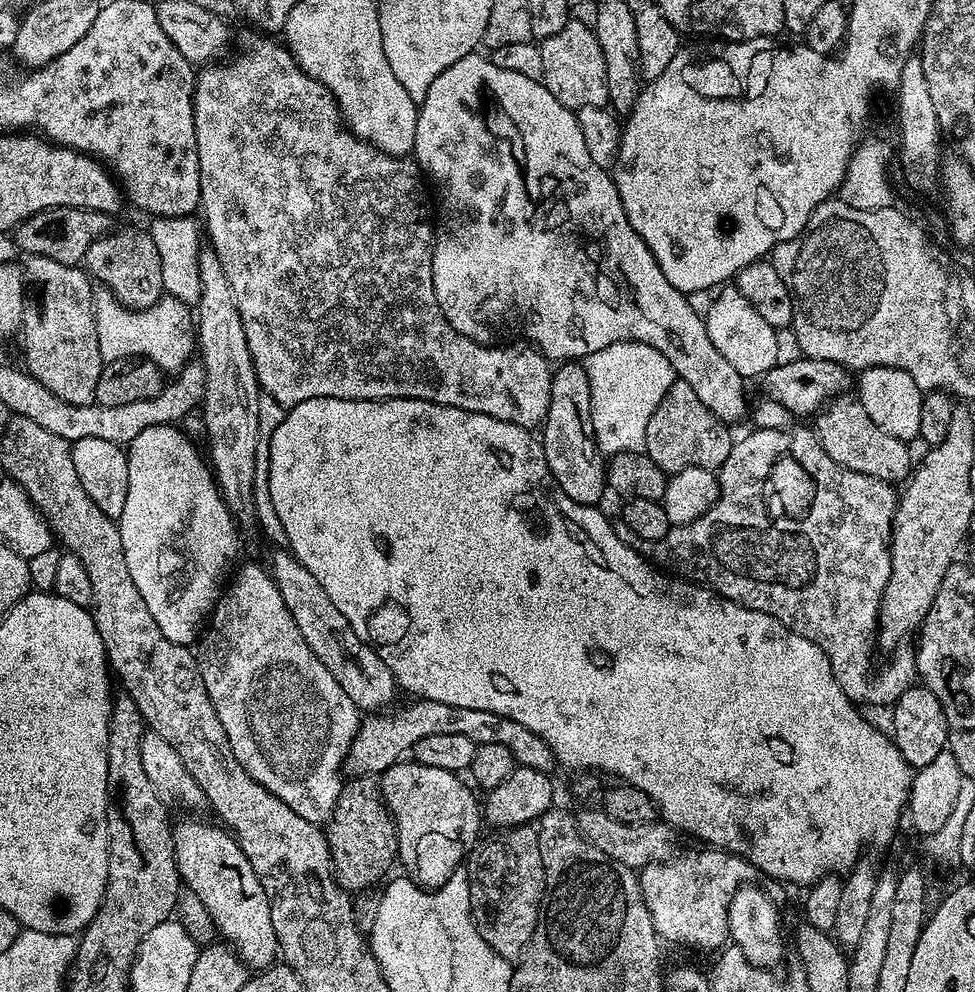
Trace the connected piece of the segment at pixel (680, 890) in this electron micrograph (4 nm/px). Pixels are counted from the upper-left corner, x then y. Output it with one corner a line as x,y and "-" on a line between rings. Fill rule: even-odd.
704,851
708,852
692,852
689,856
680,854
660,864
648,864
639,869
638,879
657,936
676,944
689,944
692,948
720,950
729,939
730,898
734,898
740,888
755,885
758,873
753,864
732,852

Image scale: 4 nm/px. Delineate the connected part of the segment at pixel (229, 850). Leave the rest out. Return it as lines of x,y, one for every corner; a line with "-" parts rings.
176,820
172,829
176,865
180,871
181,881
210,910
210,918
214,922
217,933
226,941
229,948
236,953
244,967
249,970
271,968
278,960
274,922
270,922
270,902
266,898
266,890
262,890
262,882
258,882
258,874
250,866
246,854
238,846
235,836
215,823
203,824
200,820

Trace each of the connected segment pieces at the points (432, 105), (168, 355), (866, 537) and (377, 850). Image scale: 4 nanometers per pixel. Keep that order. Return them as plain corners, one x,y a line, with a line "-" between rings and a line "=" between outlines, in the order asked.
473,54
473,55
471,55
471,56
467,56
467,57
466,57
466,58
458,58
458,59
457,59
457,60
456,60
456,61
455,61
455,62
454,62
454,66
446,66
446,70
442,70
442,74
438,74
438,78
434,78
434,82
430,82
430,90
426,90
426,98
425,98
425,99
424,99
424,101
422,101
422,103
421,103
421,104
419,104
419,106
418,106
418,130
417,130
417,131
416,131
416,146
415,146
415,149
414,149
414,159
415,159
415,161
416,161
416,163
417,163
417,164
419,164
419,165
420,165
420,167
421,167
421,169
422,169
422,172
423,172
423,175
424,175
424,176
425,176
425,177
427,177
427,179
428,179
428,180
429,180
429,181
430,181
430,184
431,184
431,187
432,187
432,188
433,188
433,189
434,189
434,192
435,192
435,188
434,188
434,187
436,187
436,192
437,192
437,194
438,194
438,195
440,195
440,220
439,220
439,216
438,216
438,219
437,219
437,220
436,220
436,221
435,221
435,224
434,224
434,243
433,243
433,245
432,245
432,281
433,281
433,282
434,282
434,294
435,294
435,295
436,295
436,301
437,301
437,302
438,302
438,306
439,306
439,307
440,307
440,309
441,309
441,310
442,310
442,314
443,314
443,315
444,315
444,317
445,317
445,318
446,318
446,322
450,322
450,326
454,326
454,330
458,330
458,334
462,334
462,335
463,335
463,336
465,336
465,337
466,337
466,338
470,338
470,339
471,339
471,340
473,340
473,341
474,341
474,342
478,342
478,343
479,343
479,344
486,344
486,345
491,345
491,344
492,344
492,343
493,343
493,340
492,340
492,328
497,328
497,330
498,330
498,331
500,331
500,332
504,332
504,331
506,331
506,330
507,330
507,328
509,328
509,330
510,330
510,331
512,331
512,332
517,332
517,334
518,334
518,335
520,335
520,336
525,336
525,338
526,338
526,339
528,339
528,340
525,340
525,341
527,341
527,343
528,343
528,344
529,344
529,345
532,345
532,346
535,346
535,347
537,347
537,348
539,348
539,349
540,349
540,351
541,351
541,352
543,352
543,353
544,353
544,355
545,355
545,356
547,356
547,357
548,357
548,359
549,359
549,361
552,361
552,362
572,362
572,361
575,361
575,360
576,360
576,359
577,359
577,358
587,358
587,356
589,356
589,355
590,355
590,354
594,354
594,353
595,353
595,352
597,352
597,351
598,351
598,350
602,350
602,349
603,349
603,348
605,348
605,347
606,347
606,346
616,346
616,344
617,344
617,343
618,343
618,342
626,342
626,341
627,341
627,340
637,340
637,341
638,341
638,342
642,342
642,343
643,343
643,344
649,344
649,345
650,345
650,346
654,346
654,347
655,347
655,348
656,348
656,349
657,349
657,350
658,350
658,351
659,351
659,352
661,352
661,353
662,353
662,355
663,355
663,356
665,356
665,358
666,358
666,359
668,359
668,361
669,361
669,362
670,362
670,366
671,366
671,367
672,367
672,369
674,369
674,371
676,371
676,374
677,374
677,377
679,377
679,379
681,379
681,380
685,380
685,381
686,381
686,382
690,382
690,386
694,386
694,394
698,394
698,398
699,398
699,399
700,399
700,400
701,400
701,402
703,402
703,404
704,404
704,405
706,405
706,410
710,410
710,411
711,411
711,412
713,412
713,414
715,414
715,415
716,415
716,416
717,416
717,418
719,418
719,419
720,419
720,420
723,420
723,421
724,421
724,423
725,423
725,424
727,424
727,425
729,425
729,426
732,426
732,425
735,425
735,424
734,424
734,422
735,422
735,420
740,420
740,419
742,419
742,418
743,418
743,416
744,416
744,419
745,419
745,416
746,416
746,413
747,413
747,412
748,412
748,411
749,411
749,408
750,408
750,404
747,404
747,402
746,402
746,401
744,401
744,384
745,384
745,381
744,381
744,380
743,380
743,379
742,379
742,378
741,378
741,377
740,377
740,375
739,375
739,374
738,374
738,370
734,370
734,366
730,366
730,362
726,362
726,358
722,358
722,354
718,354
718,350
714,350
714,342
710,342
710,338
709,338
709,337
708,337
708,335
707,335
707,334
706,334
706,330
705,330
705,329
704,329
704,316
703,316
703,315
701,315
701,313
698,313
698,312
695,312
695,311
694,311
694,310
693,310
693,309
692,309
692,308
691,308
691,307
690,307
690,305
688,305
688,298
687,298
687,295
685,295
685,293
683,293
683,292
679,292
679,290
678,290
678,289
676,289
676,288
675,288
675,287
674,287
674,286
670,286
670,282
666,282
666,274
662,274
662,270
661,270
661,269
660,269
660,267
659,267
659,266
658,266
658,262
657,262
657,261
656,261
656,259
655,259
655,258
654,258
654,254
650,254
650,250
649,250
649,249
648,249
648,247
647,247
647,246
646,246
646,242
645,242
645,241
644,241
644,239
643,239
643,238
642,238
642,237
641,237
641,236
640,236
640,235
639,235
639,234
638,234
638,233
637,233
637,232
636,232
636,231
635,231
635,230
634,230
634,226
630,226
630,218
626,218
626,210
625,210
625,209
624,209
624,207
623,207
623,206
622,206
622,202
621,202
621,201
620,201
620,195
619,195
619,194
618,194
618,190
617,190
617,189
616,189
616,184
615,184
615,183
614,183
614,182
613,182
613,180
612,180
612,178
611,178
611,175
609,175
609,173
608,173
608,172
607,172
607,171
606,171
606,169
605,169
605,168
603,168
603,167
602,167
602,166
598,166
598,162
594,162
594,158
590,158
590,153
589,153
589,152
587,152
587,151
586,151
586,142
582,142
582,129
581,129
581,128
579,128
579,127
578,127
578,122
577,122
577,121
576,121
576,114
575,114
575,111
573,111
573,109
571,109
571,108
567,108
567,107
566,107
566,106
562,106
562,102
558,102
558,98
554,98
554,94
550,94
550,90
546,90
546,86
545,86
545,85
544,85
544,83
542,83
542,82
541,82
541,81
539,81
539,80
535,80
535,79
534,79
534,78
526,78
526,77
524,77
524,76
523,76
523,74
514,74
514,70
502,70
502,66
494,66
494,62
493,62
493,61
492,61
492,59
491,59
491,58
489,58
489,57
488,57
488,56
487,56
487,55
484,55
484,56
480,56
480,55
481,55
481,54
=
107,290
95,293
92,301
98,326
98,350
104,361
127,361
129,356
143,356
168,374
179,373
193,359
198,337
194,331
194,312
189,305
167,294
149,308
128,308
=
811,427
796,428
756,428
749,436
744,436
733,443
730,450
730,458
718,470
720,481
719,495
716,501
706,510
706,514
699,516
692,524
677,524
669,527
668,533
660,540
647,540
634,535
627,537
626,543
645,560
677,577
690,580
693,584
707,586
719,596
732,600
736,604
743,604
750,610
758,610
762,614
770,614
778,622
782,622
792,632
797,632
802,638
814,642
826,654
830,666
834,670
834,678
838,686
848,695
849,700
864,704
885,704
891,706
906,689
917,683
916,657
904,653
904,650
897,651
896,656
889,662
888,668
880,668
876,673
871,672
872,668
872,644
878,640
878,625
880,622
880,603
882,594
886,590
886,582
890,578
890,545
892,545
892,523
896,513
896,501
898,492
891,483
880,481
878,478
867,477
866,474
856,473
839,465
826,454
=
373,775
353,777
349,781
341,787
332,816
326,821
326,835
332,875
345,892
355,894
379,885
389,875
388,867
397,859
396,824
381,798
379,781

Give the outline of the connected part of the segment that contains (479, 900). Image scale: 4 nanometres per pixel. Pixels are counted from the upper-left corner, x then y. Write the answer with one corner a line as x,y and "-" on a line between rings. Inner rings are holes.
521,826
501,831
493,840
482,844
471,853
466,864
472,920
476,923
478,934
482,934
482,938
503,960
516,962
534,934
544,902
544,867
538,850
538,834
535,827

